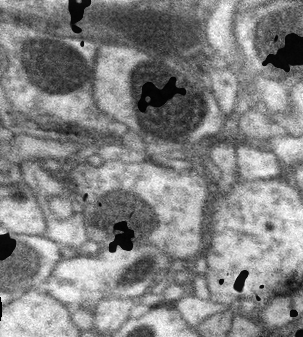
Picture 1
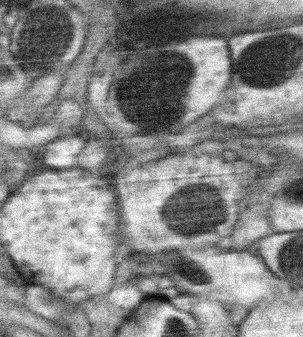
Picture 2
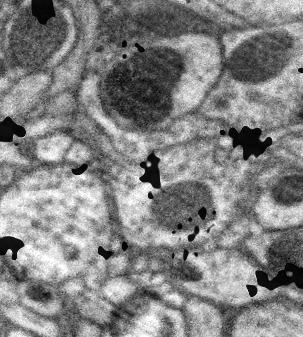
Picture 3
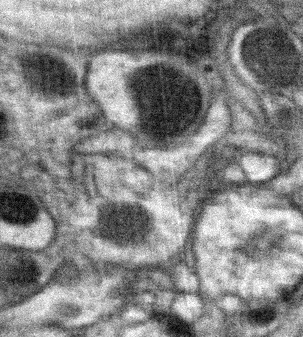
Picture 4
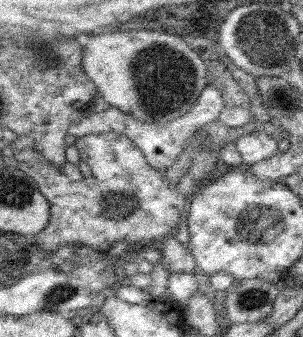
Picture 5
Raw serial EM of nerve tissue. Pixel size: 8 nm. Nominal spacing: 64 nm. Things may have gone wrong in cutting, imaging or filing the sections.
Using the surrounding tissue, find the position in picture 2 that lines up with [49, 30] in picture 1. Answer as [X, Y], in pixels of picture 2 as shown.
[275, 26]

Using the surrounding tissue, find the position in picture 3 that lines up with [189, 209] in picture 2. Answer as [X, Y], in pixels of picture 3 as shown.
[179, 205]

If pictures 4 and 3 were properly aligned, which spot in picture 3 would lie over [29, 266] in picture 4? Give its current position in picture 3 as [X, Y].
[278, 248]

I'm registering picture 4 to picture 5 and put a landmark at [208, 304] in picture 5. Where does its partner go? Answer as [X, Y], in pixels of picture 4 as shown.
[213, 323]

